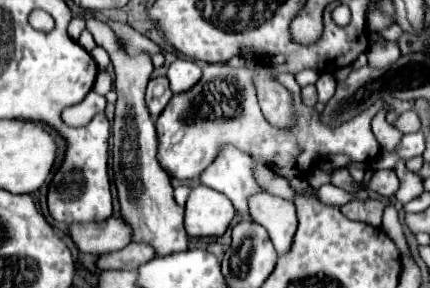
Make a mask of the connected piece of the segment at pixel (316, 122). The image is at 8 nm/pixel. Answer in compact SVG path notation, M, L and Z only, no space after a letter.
M226 63L216 65L204 65L200 81L182 93L176 93L162 115L156 119L158 127L158 161L162 169L176 177L176 179L196 179L202 175L202 171L214 163L222 147L234 145L240 151L246 151L252 159L262 161L274 175L284 177L286 181L304 177L310 173L312 165L320 163L320 159L326 159L328 155L346 155L352 161L370 161L380 153L380 143L376 141L370 121L378 107L382 107L382 101L374 103L360 115L352 117L350 121L332 127L324 125L320 119L320 113L308 105L302 103L300 97L300 85L296 83L294 75L280 73L274 79L280 81L286 89L294 95L294 105L300 115L298 129L296 131L278 131L266 123L258 99L256 99L256 87L254 87L254 75L258 67L248 69L234 69Z

